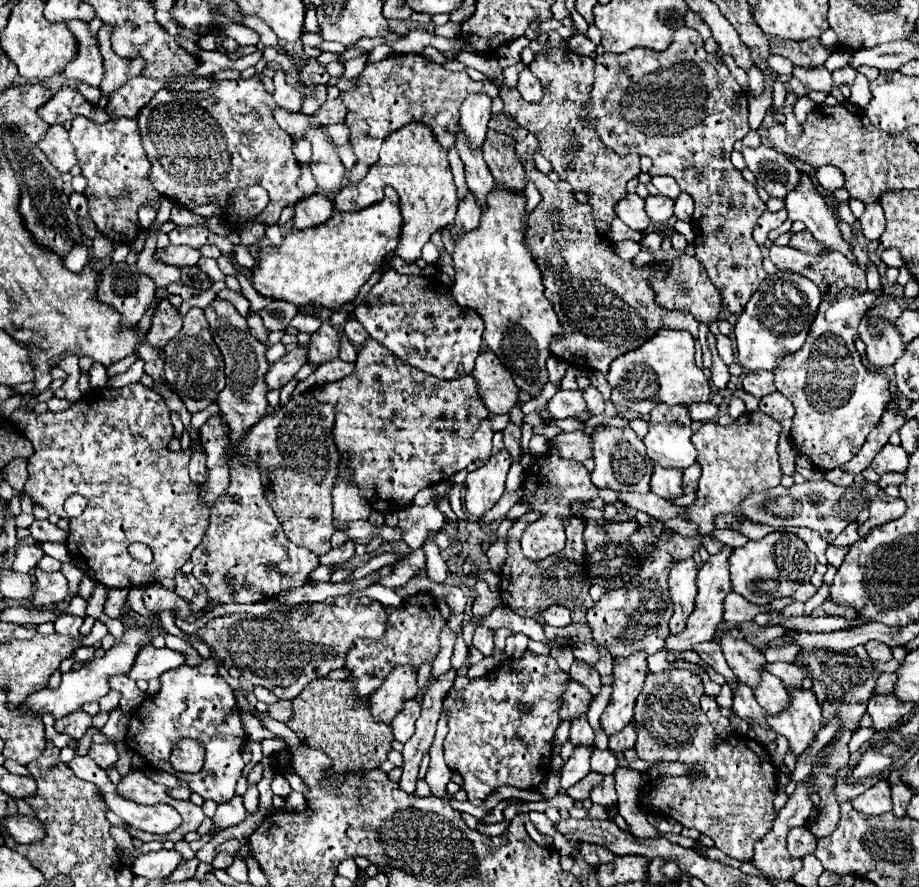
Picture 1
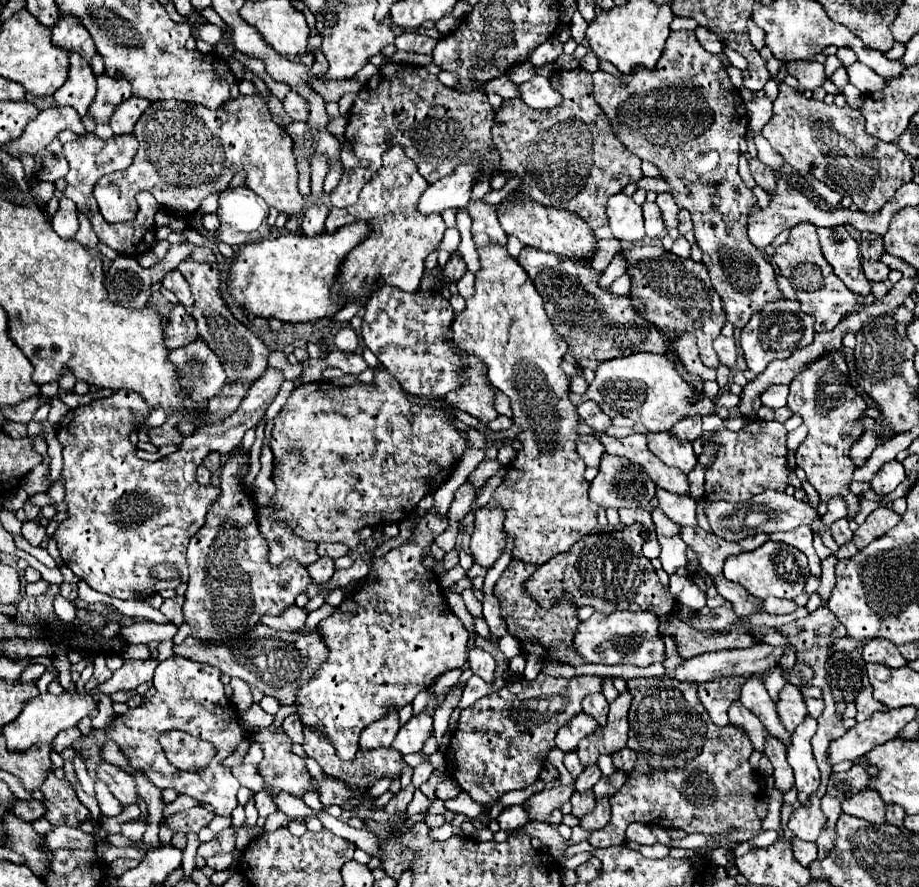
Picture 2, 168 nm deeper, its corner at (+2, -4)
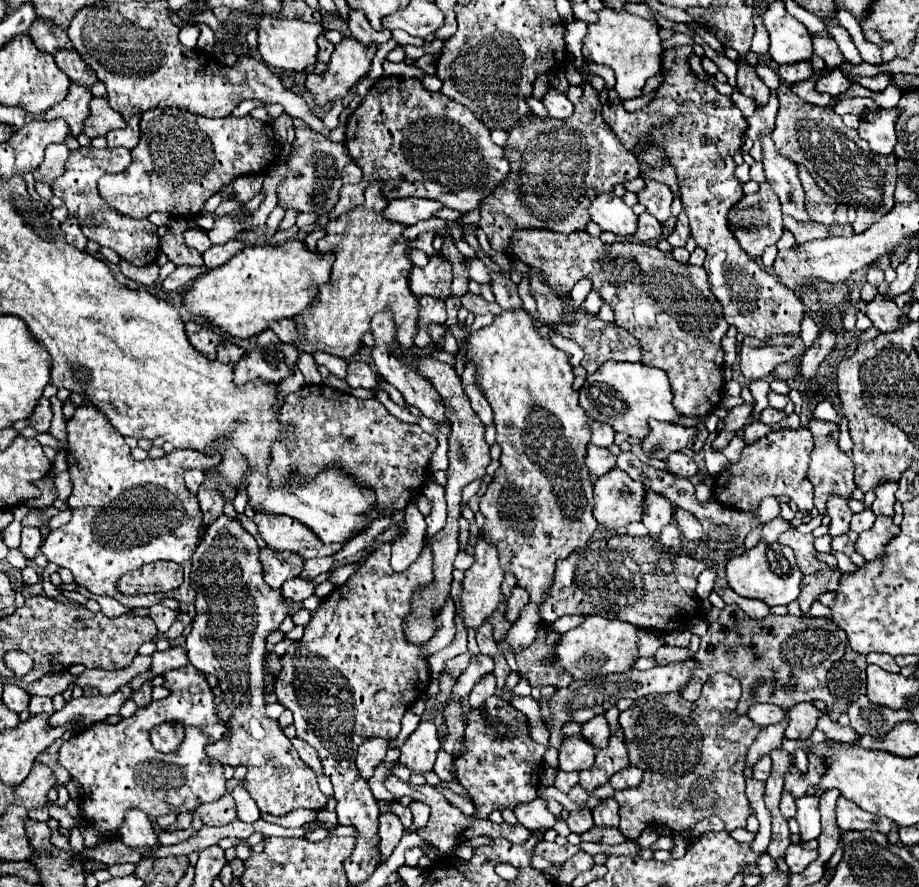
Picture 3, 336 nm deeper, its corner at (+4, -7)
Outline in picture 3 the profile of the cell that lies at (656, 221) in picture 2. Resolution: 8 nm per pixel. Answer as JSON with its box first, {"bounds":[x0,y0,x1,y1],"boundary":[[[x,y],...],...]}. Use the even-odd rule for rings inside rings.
{"bounds":[634,212,662,242],"boundary":[[[644,212],[644,214],[638,218],[638,228],[636,228],[634,238],[636,238],[638,242],[654,242],[654,240],[658,240],[660,236],[662,236],[662,226],[660,226],[660,222],[658,222],[654,216],[650,216],[648,212]]]}

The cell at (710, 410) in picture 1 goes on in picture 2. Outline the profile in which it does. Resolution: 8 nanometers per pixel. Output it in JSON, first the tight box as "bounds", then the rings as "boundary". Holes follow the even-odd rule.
{"bounds":[672,417,702,441],"boundary":[[[684,417],[682,421],[678,421],[678,425],[674,425],[672,431],[674,431],[680,439],[694,441],[696,437],[702,435],[702,421],[700,421],[700,417]]]}

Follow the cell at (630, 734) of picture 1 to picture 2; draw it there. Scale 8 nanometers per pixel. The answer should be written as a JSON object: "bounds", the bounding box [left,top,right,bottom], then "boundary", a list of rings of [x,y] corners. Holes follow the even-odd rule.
{"bounds":[612,747,636,771],"boundary":[[[628,747],[620,749],[620,753],[612,753],[612,761],[616,765],[616,769],[622,769],[622,771],[632,771],[634,767],[634,761],[636,761],[636,753]]]}

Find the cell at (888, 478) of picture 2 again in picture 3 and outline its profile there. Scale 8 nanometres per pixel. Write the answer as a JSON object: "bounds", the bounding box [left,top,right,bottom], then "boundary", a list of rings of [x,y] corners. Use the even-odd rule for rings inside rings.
{"bounds":[872,482,898,518],"boundary":[[[884,482],[880,484],[874,492],[876,492],[876,500],[872,504],[872,512],[876,516],[890,516],[894,518],[894,494],[898,490],[898,484],[896,482]]]}

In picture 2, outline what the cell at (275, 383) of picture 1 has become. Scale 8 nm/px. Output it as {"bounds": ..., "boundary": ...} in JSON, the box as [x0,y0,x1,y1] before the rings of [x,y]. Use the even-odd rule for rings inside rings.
{"bounds":[56,367,282,599],"boundary":[[[268,367],[266,373],[262,373],[262,377],[254,381],[254,385],[248,389],[246,397],[242,399],[240,407],[232,417],[216,425],[202,425],[198,433],[184,439],[180,451],[162,457],[156,463],[138,459],[136,445],[130,443],[129,434],[135,430],[134,421],[150,411],[146,409],[146,401],[142,401],[138,393],[112,393],[108,397],[92,399],[88,405],[70,409],[56,431],[64,455],[60,481],[64,483],[64,501],[68,505],[68,519],[62,521],[56,531],[56,543],[64,563],[92,589],[118,599],[148,599],[150,595],[162,589],[176,589],[182,581],[186,581],[186,545],[190,543],[190,537],[194,537],[194,533],[204,525],[210,505],[214,505],[214,501],[220,495],[220,488],[212,484],[198,485],[196,469],[202,463],[202,459],[214,449],[222,455],[232,453],[240,445],[244,433],[258,425],[268,405],[278,395],[282,383],[282,371]],[[162,561],[178,565],[180,575],[174,577],[174,581],[154,581],[154,577],[150,577],[150,569]]]}

